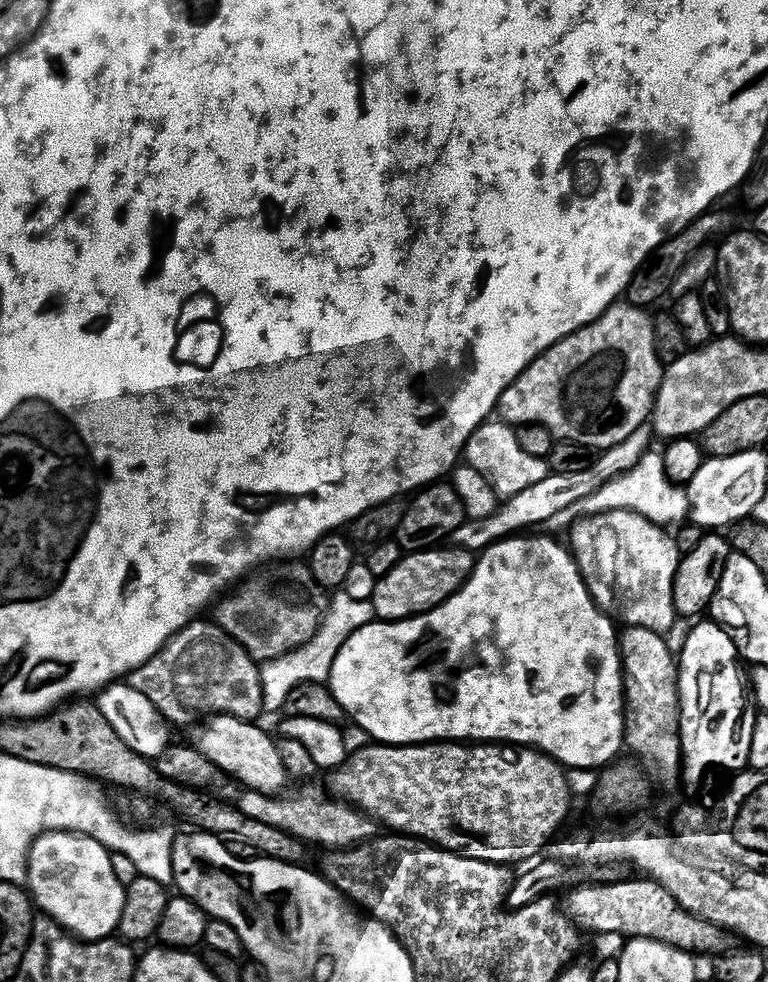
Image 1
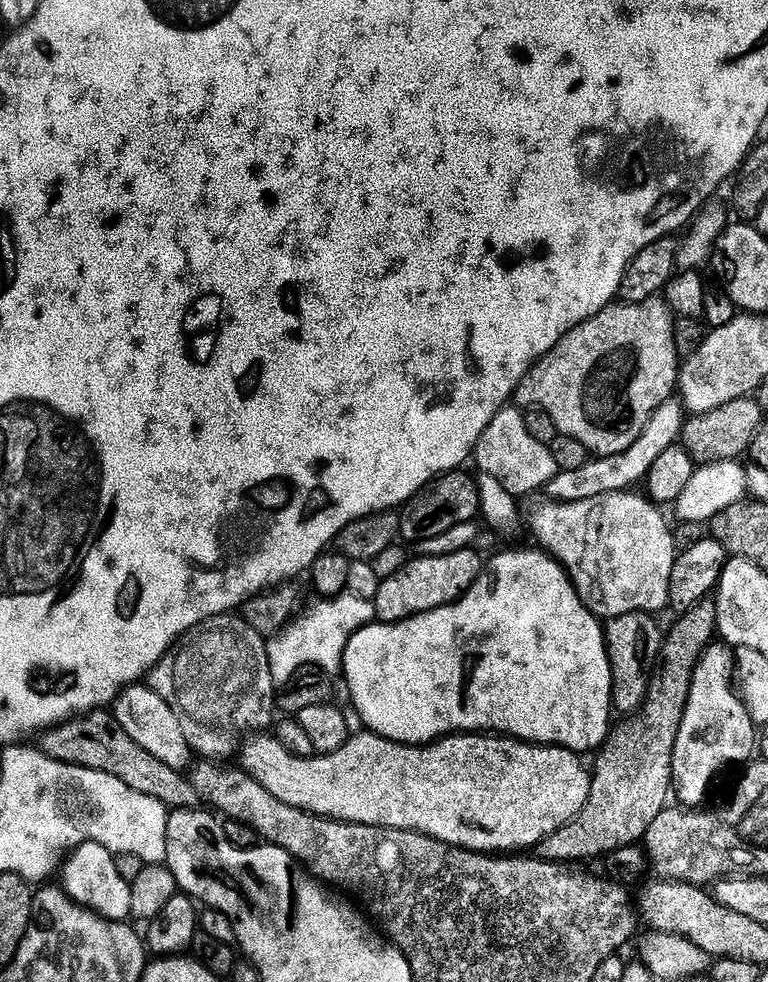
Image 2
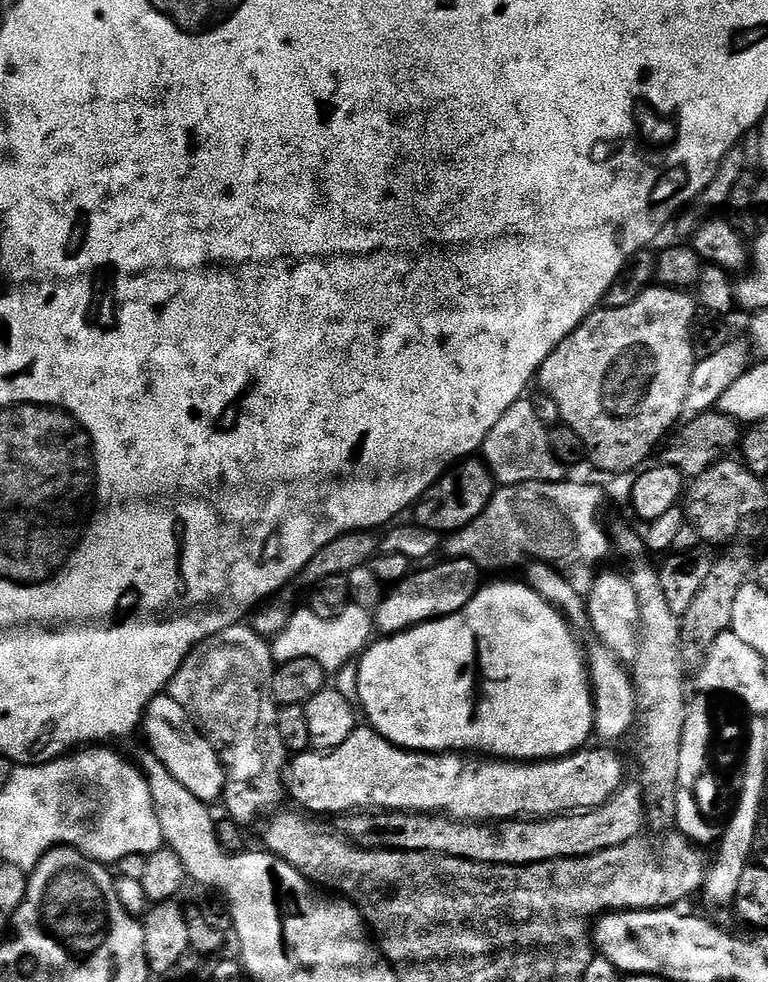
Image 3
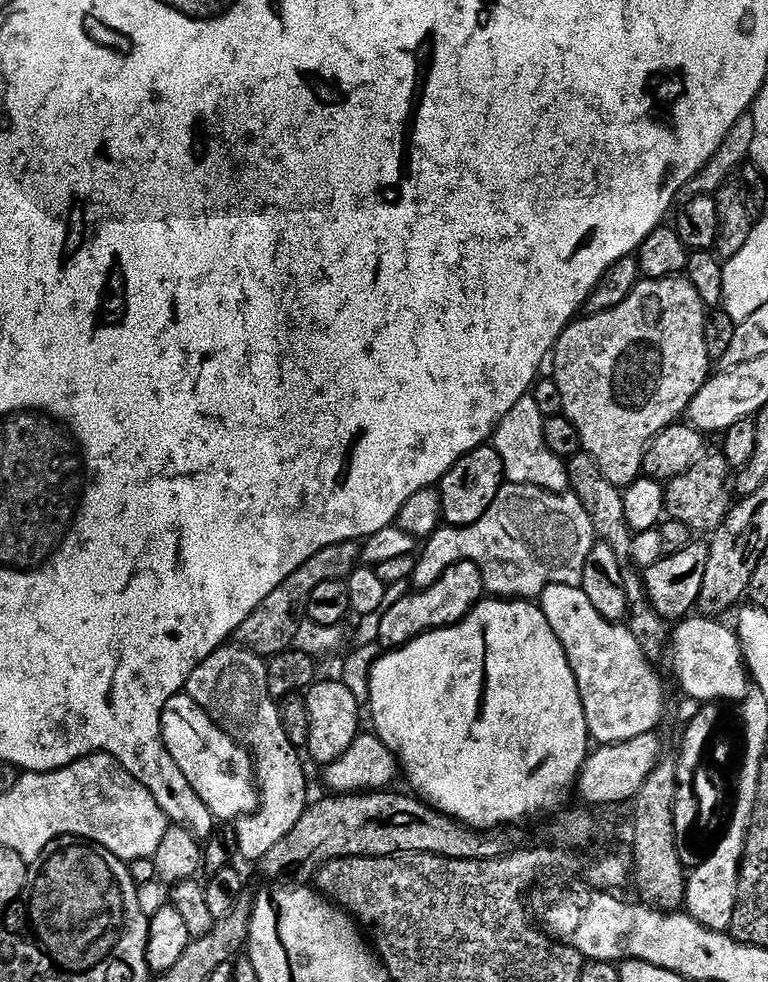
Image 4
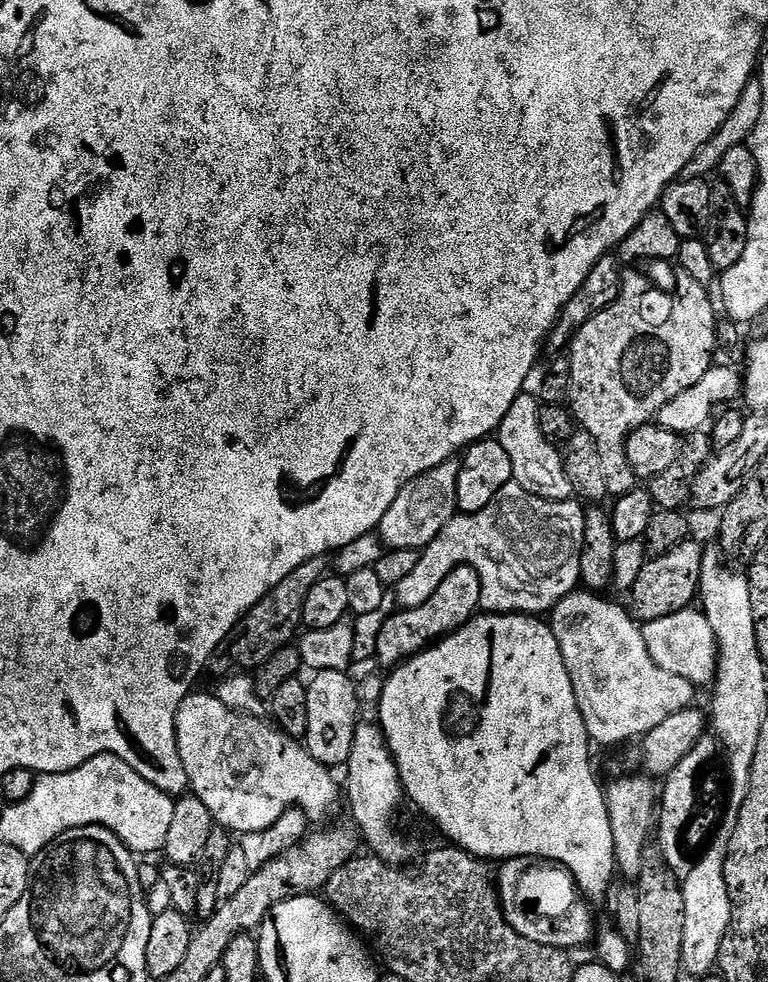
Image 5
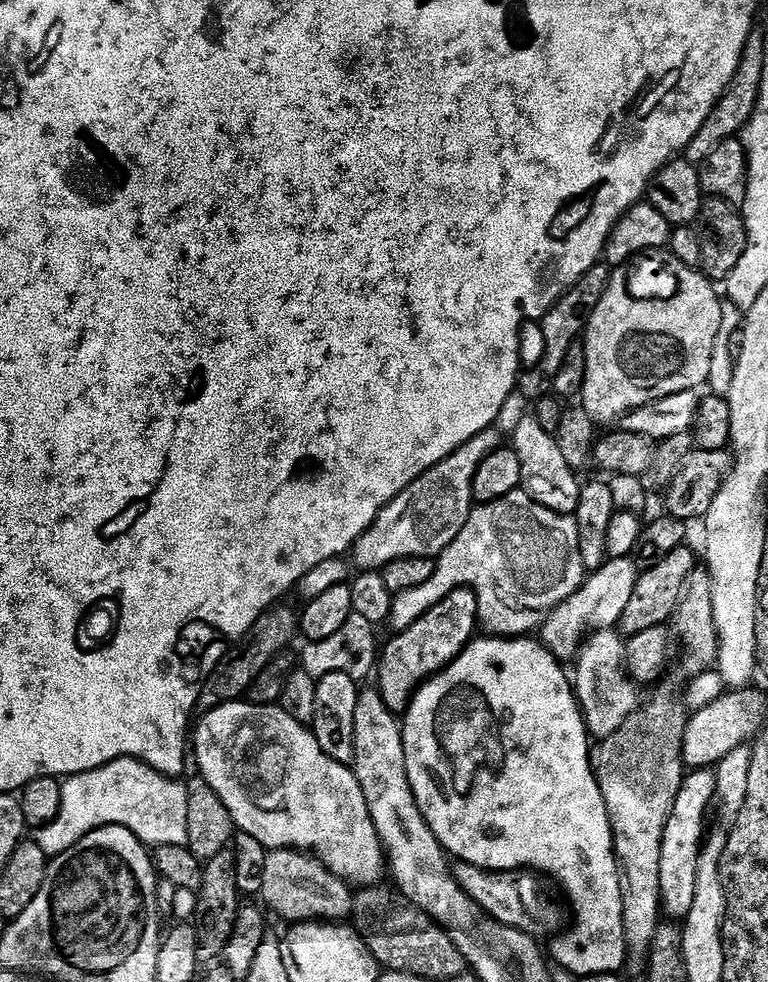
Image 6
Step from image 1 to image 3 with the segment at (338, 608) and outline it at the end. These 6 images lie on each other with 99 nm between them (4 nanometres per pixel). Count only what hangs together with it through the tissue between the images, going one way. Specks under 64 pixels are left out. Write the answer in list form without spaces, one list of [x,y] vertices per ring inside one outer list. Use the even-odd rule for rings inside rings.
[[[350,602],[343,608],[342,614],[332,619],[319,618],[306,606],[300,608],[289,615],[286,627],[271,643],[273,661],[279,665],[288,661],[312,659],[322,665],[326,672],[334,674],[334,671],[344,667],[352,658],[354,660],[361,655],[371,643],[374,618],[369,609],[367,612],[359,603]]]

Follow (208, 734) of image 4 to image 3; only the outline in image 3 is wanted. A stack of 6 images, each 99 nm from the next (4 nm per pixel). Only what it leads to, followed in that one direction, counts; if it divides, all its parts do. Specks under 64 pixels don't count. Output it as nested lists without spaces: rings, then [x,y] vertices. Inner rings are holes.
[[[161,694],[153,698],[144,713],[142,732],[148,735],[148,744],[151,755],[156,756],[164,763],[166,770],[194,794],[194,798],[205,802],[219,801],[224,794],[225,768],[221,760],[221,753],[217,745],[213,744],[192,720],[174,702],[174,698],[167,694]]]

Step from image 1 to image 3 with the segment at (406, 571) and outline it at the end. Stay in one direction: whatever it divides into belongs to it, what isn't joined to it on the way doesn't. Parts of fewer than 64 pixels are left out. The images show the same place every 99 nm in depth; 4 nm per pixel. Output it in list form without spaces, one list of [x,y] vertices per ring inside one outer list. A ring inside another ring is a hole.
[[[445,559],[445,564],[424,568],[421,572],[405,575],[393,587],[388,597],[381,599],[374,608],[374,628],[381,637],[396,636],[425,624],[431,620],[441,620],[443,616],[462,610],[482,587],[482,569],[475,562],[465,559]]]

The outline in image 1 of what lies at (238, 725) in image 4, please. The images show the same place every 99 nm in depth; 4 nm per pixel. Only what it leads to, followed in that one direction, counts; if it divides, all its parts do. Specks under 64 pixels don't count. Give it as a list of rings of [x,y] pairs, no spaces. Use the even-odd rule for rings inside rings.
[[[193,622],[188,627],[182,629],[178,635],[173,636],[168,641],[168,645],[163,648],[158,655],[154,658],[150,658],[150,662],[146,662],[138,670],[134,670],[130,673],[130,683],[134,690],[138,690],[138,694],[146,694],[146,698],[150,698],[150,702],[154,702],[154,706],[158,711],[164,715],[164,719],[169,722],[175,722],[180,720],[184,716],[184,712],[197,712],[200,716],[208,716],[207,718],[215,718],[217,716],[233,716],[239,720],[247,720],[249,722],[259,721],[261,718],[260,712],[265,711],[264,694],[263,694],[263,682],[260,677],[261,665],[250,655],[249,652],[244,649],[239,642],[234,639],[233,636],[228,634],[226,630],[220,628],[220,625],[215,622],[209,622],[209,624],[200,624],[201,622]]]

